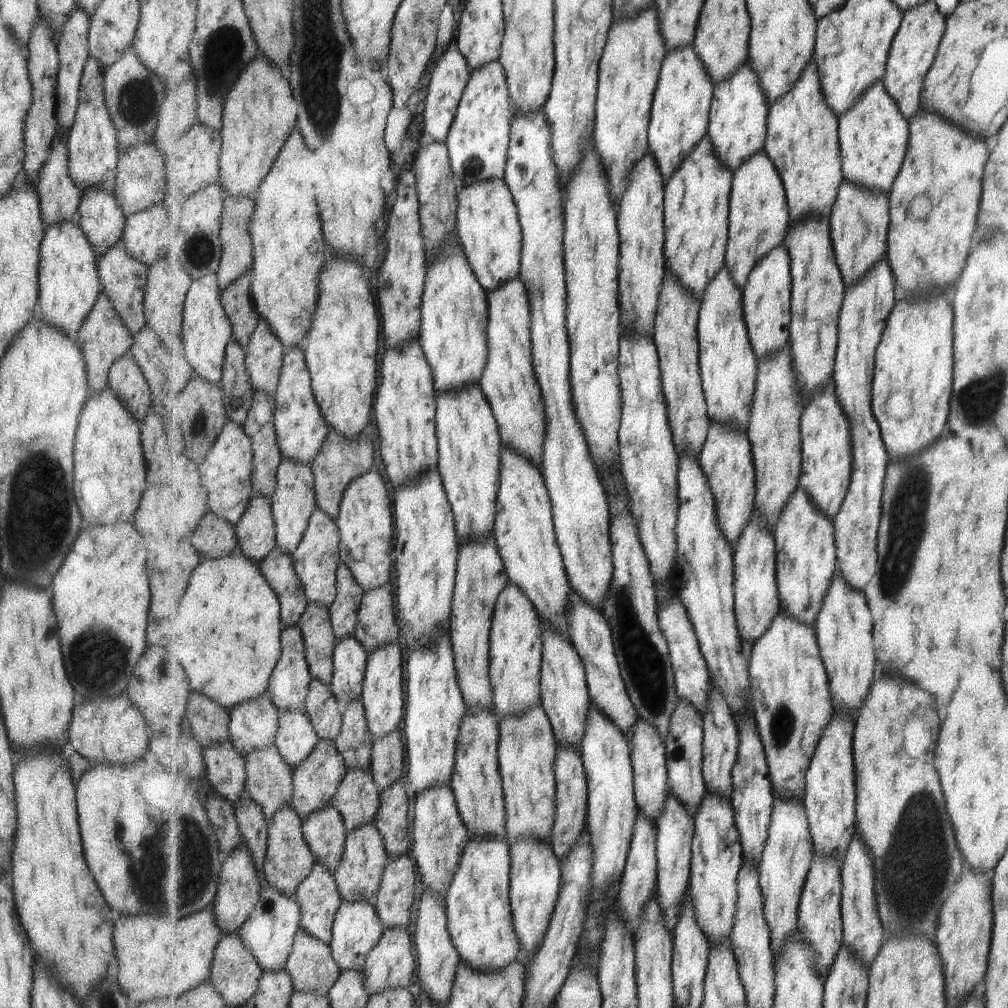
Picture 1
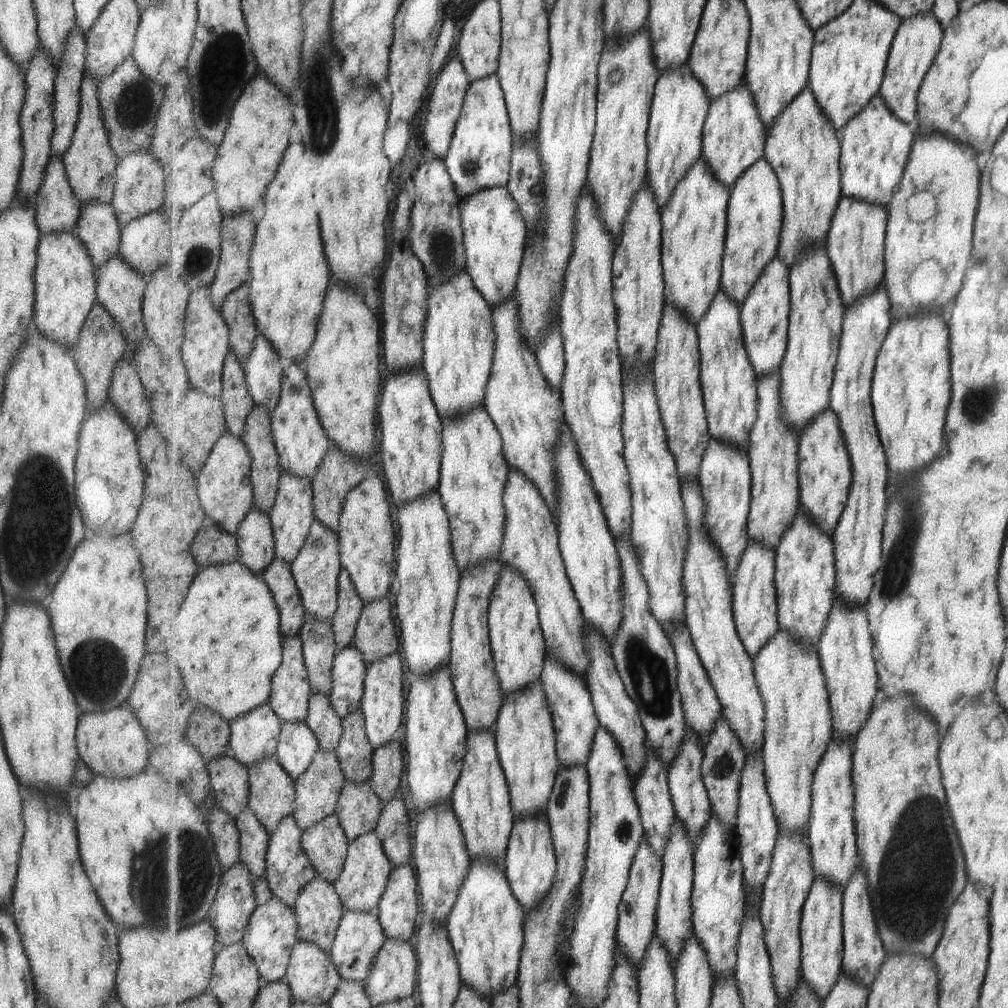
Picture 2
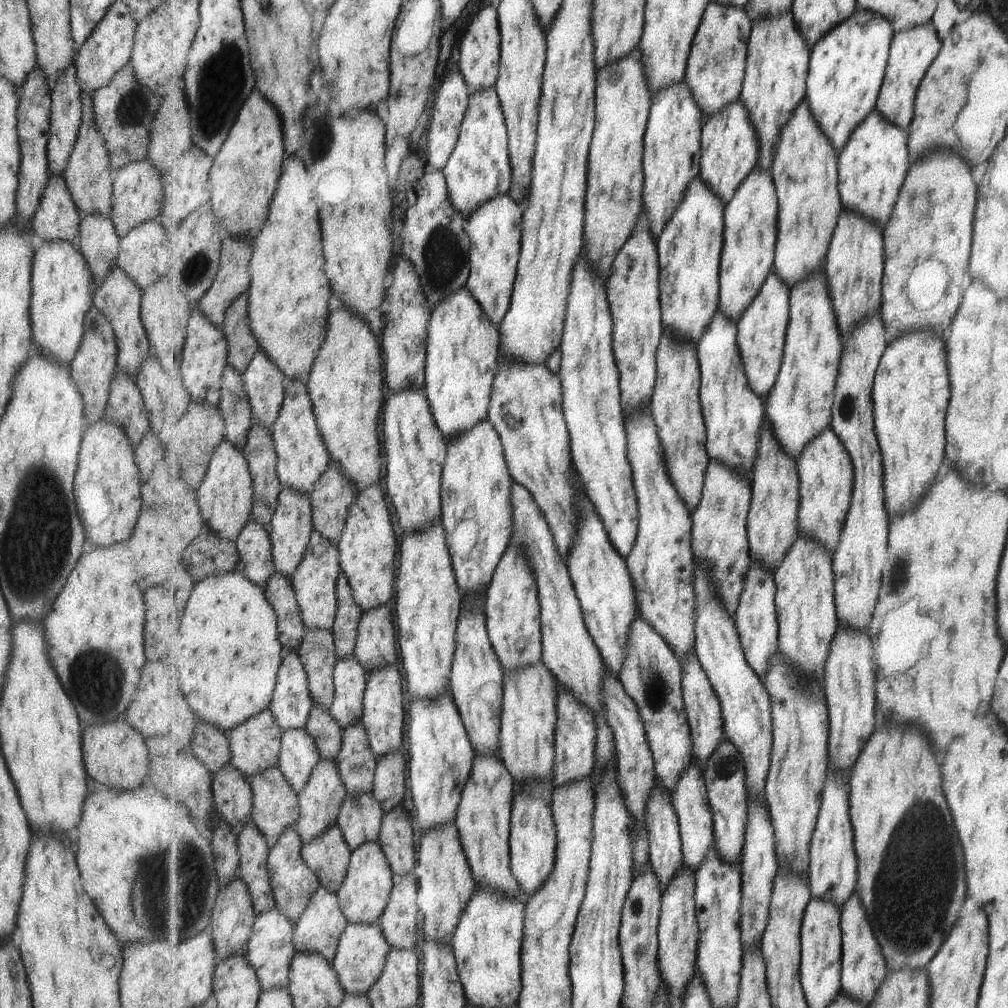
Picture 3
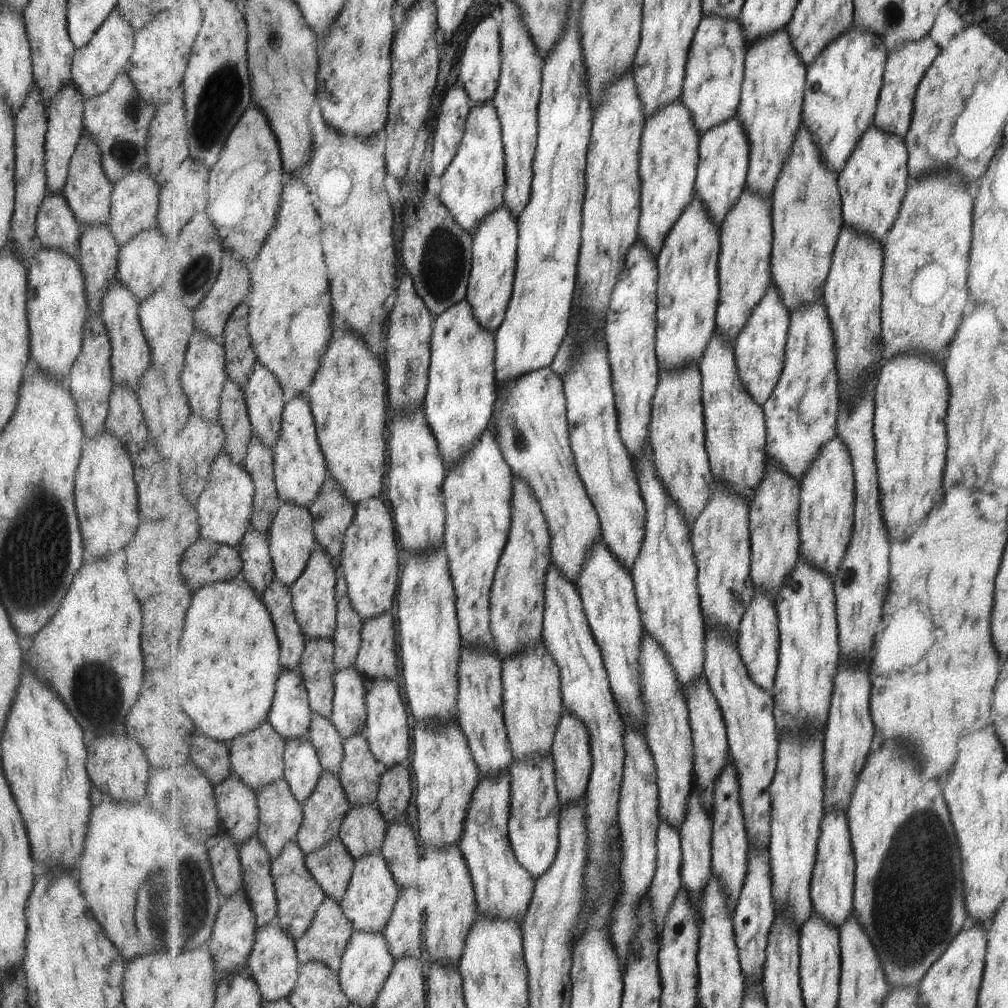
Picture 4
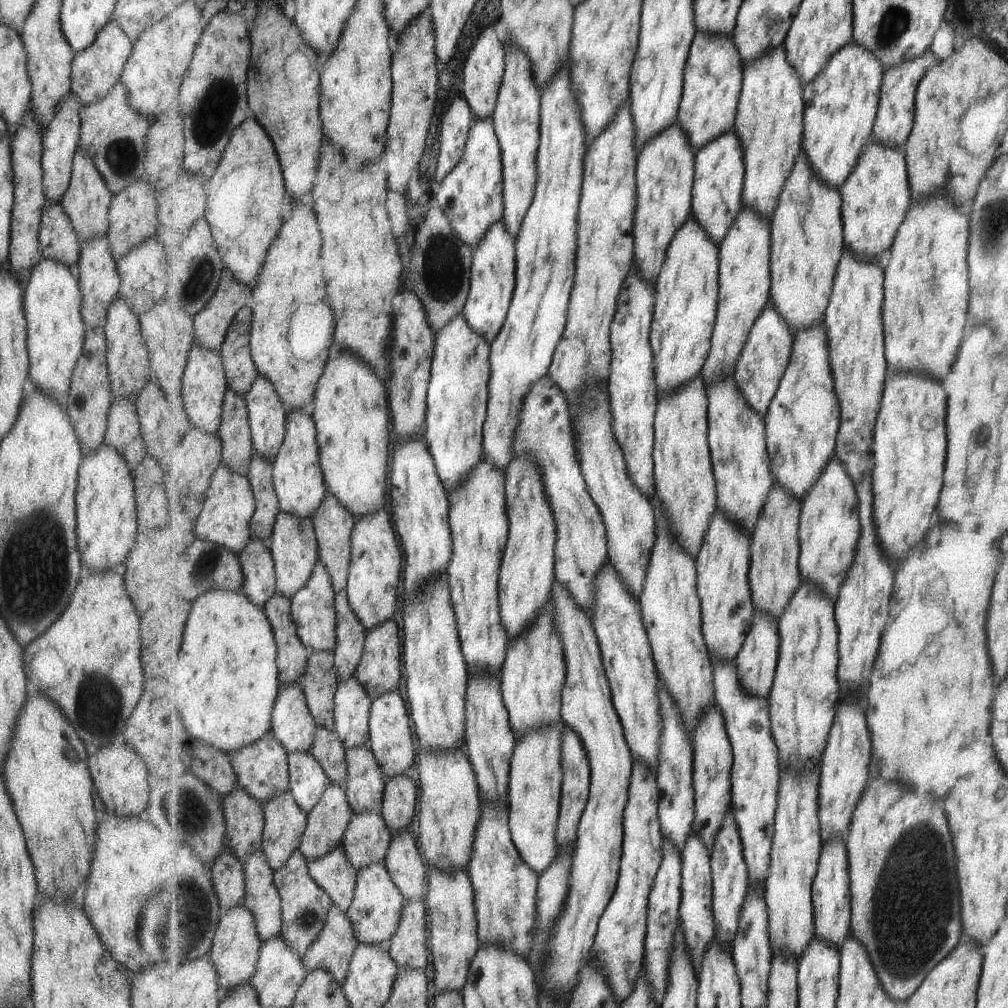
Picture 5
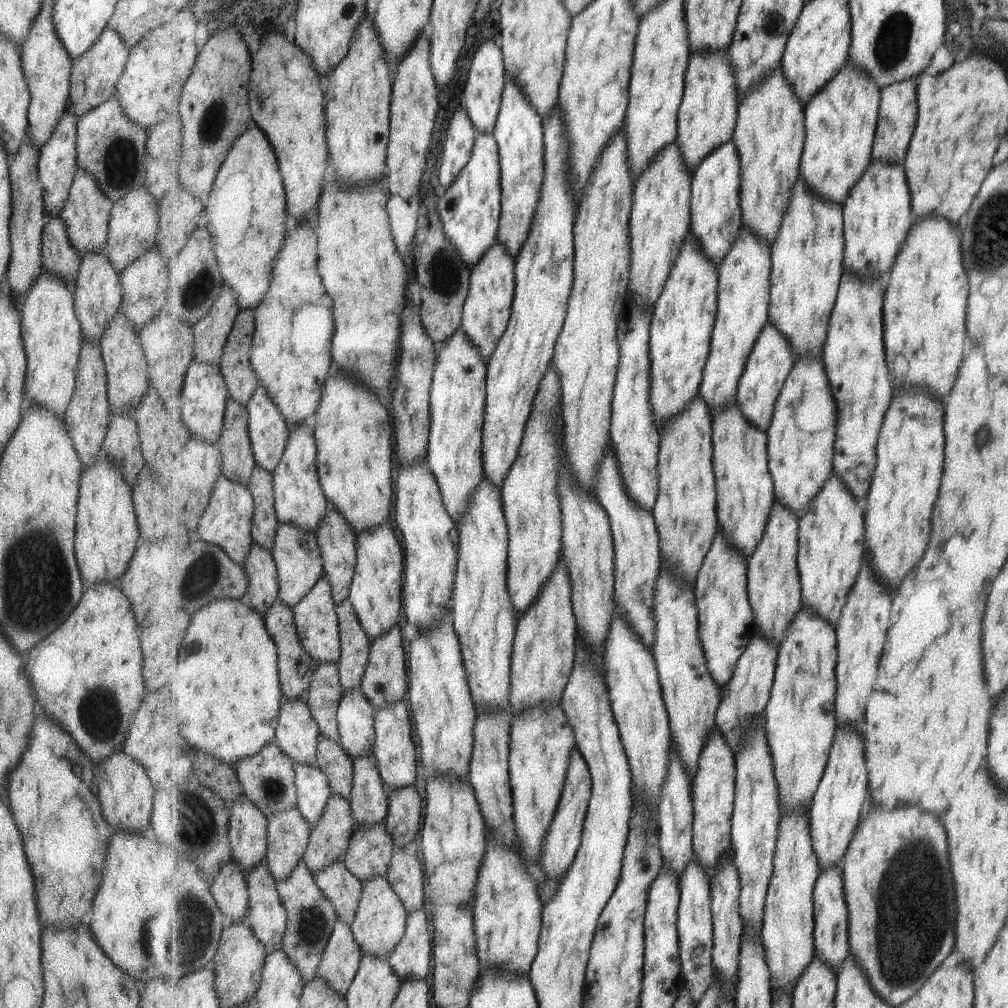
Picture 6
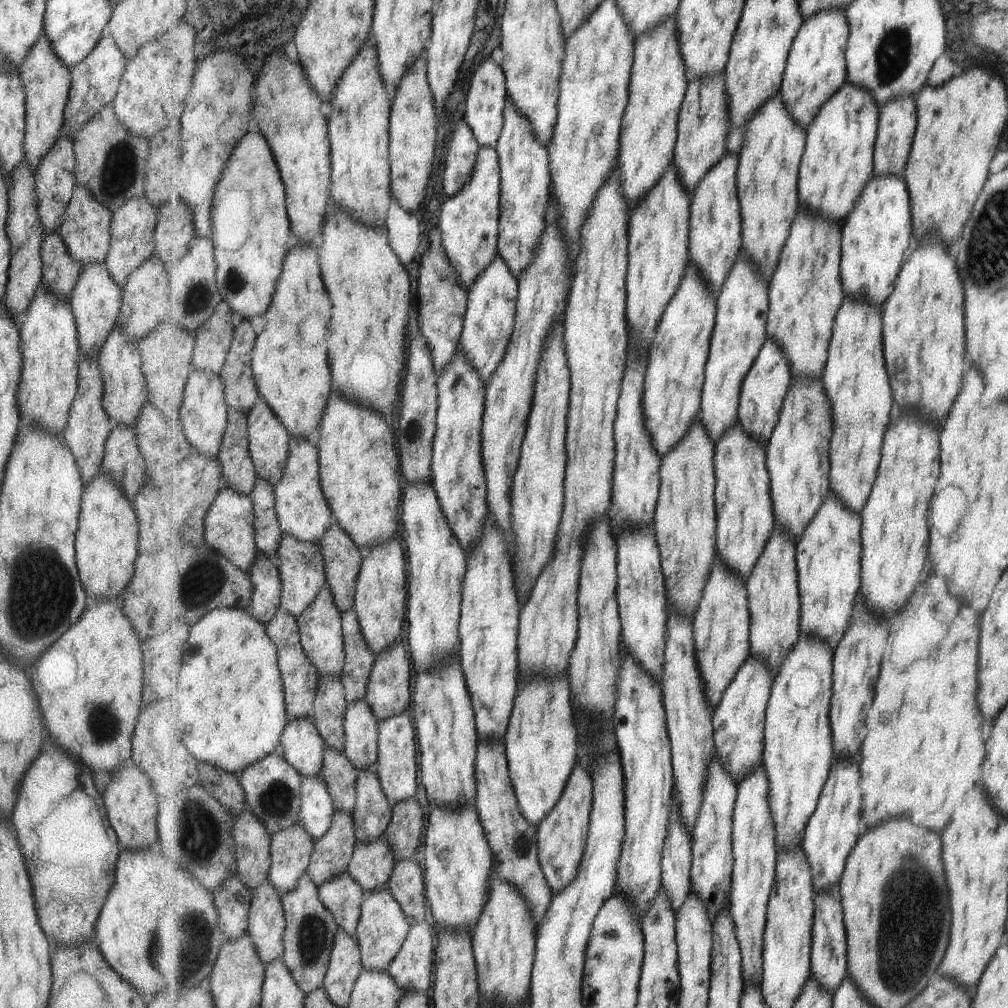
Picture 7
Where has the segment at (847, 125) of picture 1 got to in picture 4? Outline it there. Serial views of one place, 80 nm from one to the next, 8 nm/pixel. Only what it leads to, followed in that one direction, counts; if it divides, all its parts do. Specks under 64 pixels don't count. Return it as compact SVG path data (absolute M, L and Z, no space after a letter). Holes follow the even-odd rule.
M874 124L867 130L858 142L858 148L847 161L846 168L838 176L838 187L842 194L842 215L847 227L884 244L886 236L898 221L907 188L911 185L909 157L904 138L887 134Z

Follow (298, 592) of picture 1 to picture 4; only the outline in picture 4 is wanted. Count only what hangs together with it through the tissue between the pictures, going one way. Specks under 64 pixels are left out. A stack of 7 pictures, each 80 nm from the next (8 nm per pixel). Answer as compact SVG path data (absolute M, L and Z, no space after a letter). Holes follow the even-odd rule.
M275 580L261 597L274 618L281 646L281 666L287 671L297 671L306 652L307 638L296 617L290 590L286 584Z

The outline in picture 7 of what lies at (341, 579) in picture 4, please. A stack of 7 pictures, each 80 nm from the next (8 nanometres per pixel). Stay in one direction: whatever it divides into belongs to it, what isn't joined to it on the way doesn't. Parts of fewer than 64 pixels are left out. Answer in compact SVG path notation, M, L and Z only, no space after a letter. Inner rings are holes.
M357 611L343 613L342 627L346 643L346 665L341 678L346 690L346 701L353 704L366 697L377 656L364 637Z

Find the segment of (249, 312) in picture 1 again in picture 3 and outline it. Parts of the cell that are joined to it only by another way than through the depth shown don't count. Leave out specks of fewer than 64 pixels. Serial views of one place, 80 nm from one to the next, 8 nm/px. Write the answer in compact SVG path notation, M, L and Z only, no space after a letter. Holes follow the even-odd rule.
M250 294L240 296L227 311L222 326L228 346L228 364L243 376L261 350L258 338L250 327Z

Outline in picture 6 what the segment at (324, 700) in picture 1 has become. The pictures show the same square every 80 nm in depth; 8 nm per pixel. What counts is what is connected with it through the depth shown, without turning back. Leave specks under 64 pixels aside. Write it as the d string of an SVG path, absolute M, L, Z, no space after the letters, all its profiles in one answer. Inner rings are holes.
M321 736L315 765L328 776L332 794L349 801L354 790L354 760L342 745Z

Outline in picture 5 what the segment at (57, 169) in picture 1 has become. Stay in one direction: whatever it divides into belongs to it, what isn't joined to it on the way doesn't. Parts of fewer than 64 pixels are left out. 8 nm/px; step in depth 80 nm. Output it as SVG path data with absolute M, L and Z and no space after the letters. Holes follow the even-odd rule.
M47 202L41 211L38 241L43 258L55 259L74 269L80 245L69 217L59 203Z

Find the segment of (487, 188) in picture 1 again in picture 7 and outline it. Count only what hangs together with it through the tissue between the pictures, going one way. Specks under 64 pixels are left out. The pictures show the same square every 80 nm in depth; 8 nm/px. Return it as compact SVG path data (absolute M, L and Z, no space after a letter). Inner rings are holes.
M499 254L491 266L488 266L488 269L472 284L468 292L469 304L464 318L460 348L469 358L470 365L479 373L485 386L490 383L495 371L507 356L515 330L518 296L518 278L515 278L510 266Z

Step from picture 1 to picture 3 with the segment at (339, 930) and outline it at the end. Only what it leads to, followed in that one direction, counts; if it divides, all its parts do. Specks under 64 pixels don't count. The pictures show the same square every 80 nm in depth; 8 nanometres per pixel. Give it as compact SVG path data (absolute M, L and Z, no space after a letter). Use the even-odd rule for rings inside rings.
M349 923L341 937L338 953L334 960L334 967L338 971L344 990L353 995L367 996L382 977L391 951L392 946L386 939L386 935L383 934L379 923Z

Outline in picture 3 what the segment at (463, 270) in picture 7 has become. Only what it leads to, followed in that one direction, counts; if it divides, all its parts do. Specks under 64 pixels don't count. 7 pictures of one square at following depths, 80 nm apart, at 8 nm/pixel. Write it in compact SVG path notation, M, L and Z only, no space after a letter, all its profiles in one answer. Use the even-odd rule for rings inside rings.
M496 87L470 95L470 106L460 130L458 144L442 171L449 184L450 201L466 220L489 199L508 194L514 170L510 161L506 116Z

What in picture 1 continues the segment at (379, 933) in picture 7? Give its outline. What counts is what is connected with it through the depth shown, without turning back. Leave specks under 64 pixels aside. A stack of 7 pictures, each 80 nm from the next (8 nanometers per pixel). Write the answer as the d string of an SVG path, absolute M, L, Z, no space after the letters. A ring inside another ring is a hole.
M374 823L350 832L346 836L346 853L334 874L342 898L352 903L363 900L374 902L390 859L386 840Z

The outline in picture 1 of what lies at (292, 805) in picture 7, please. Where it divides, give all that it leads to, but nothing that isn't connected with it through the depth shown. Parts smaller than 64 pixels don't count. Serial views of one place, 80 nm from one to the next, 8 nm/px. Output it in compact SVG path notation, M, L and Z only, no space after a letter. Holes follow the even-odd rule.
M268 695L244 702L230 712L231 741L243 756L276 744L280 710Z

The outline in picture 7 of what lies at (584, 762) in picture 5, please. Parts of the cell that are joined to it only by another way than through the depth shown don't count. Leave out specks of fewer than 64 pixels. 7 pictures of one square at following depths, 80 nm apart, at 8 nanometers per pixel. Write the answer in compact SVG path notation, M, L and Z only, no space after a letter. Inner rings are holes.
M579 765L555 808L551 810L545 821L538 826L538 855L543 872L555 895L561 894L577 878L591 828L592 806L594 804L594 782L589 771Z

